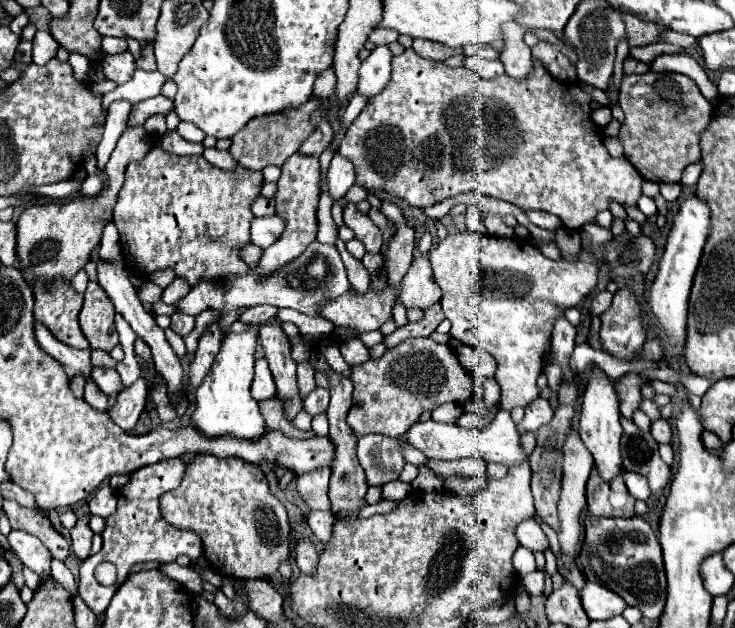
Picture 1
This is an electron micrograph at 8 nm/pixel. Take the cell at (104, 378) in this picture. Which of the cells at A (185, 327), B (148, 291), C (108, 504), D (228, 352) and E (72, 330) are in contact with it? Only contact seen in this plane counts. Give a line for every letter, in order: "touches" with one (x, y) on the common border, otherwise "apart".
A: apart
B: apart
C: apart
D: apart
E: apart

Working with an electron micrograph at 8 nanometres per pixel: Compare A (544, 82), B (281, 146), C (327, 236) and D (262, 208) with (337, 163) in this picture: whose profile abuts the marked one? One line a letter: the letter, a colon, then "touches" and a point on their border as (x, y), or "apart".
A: touches (351, 164)
B: apart
C: touches (328, 189)
D: apart

